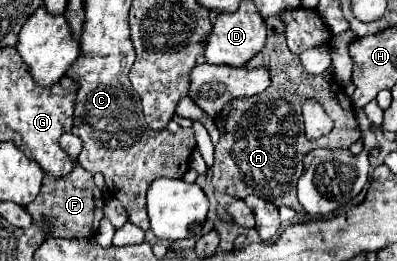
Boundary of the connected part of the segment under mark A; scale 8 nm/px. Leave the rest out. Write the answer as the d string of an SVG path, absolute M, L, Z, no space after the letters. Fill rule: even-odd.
M272 16L266 20L266 26L266 46L246 66L266 66L272 82L258 96L228 102L228 106L224 106L224 110L214 118L222 136L216 144L212 184L218 192L226 192L236 198L246 198L252 194L272 202L274 206L290 206L298 214L304 214L296 198L296 182L302 174L302 158L314 148L350 148L350 144L354 144L362 132L358 128L352 102L342 100L342 90L330 78L330 74L308 74L302 68L300 58L288 50L284 22L278 16ZM306 98L316 98L334 120L332 132L314 141L304 136L300 108Z

